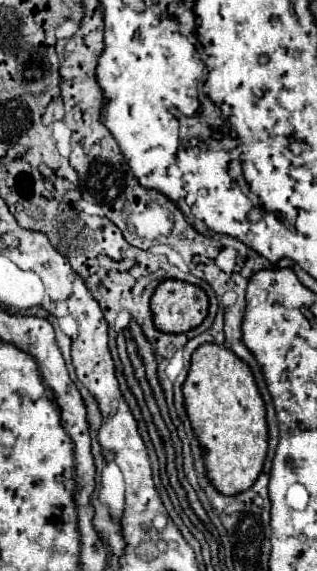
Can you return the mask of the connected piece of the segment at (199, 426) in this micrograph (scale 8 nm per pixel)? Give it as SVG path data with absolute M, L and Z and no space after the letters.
M204 343L192 355L192 367L188 371L182 391L184 391L186 411L192 421L194 433L202 449L206 449L204 461L206 461L206 469L212 485L224 495L246 491L262 473L262 465L268 451L266 407L264 407L264 399L258 393L258 385L254 381L250 367L240 357L236 357L228 347L216 345L216 343Z

